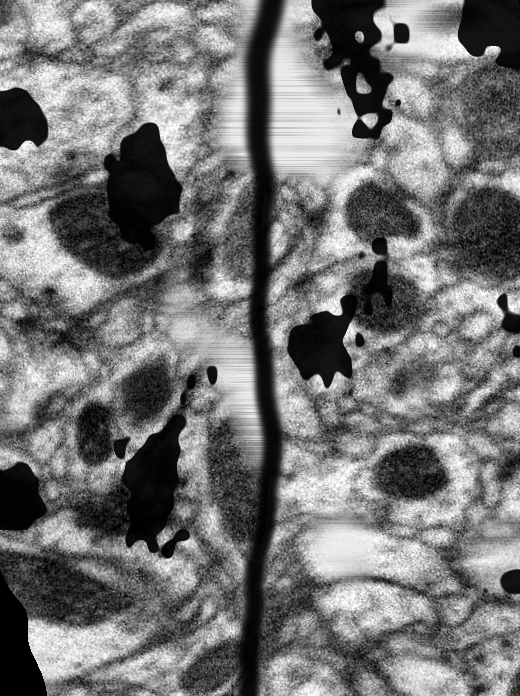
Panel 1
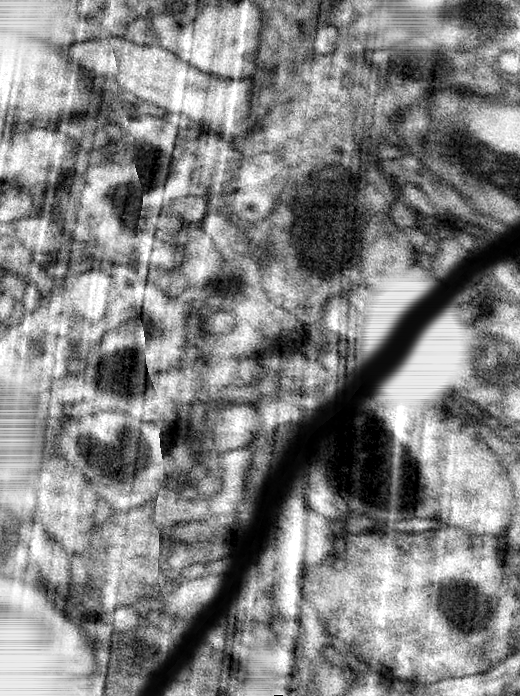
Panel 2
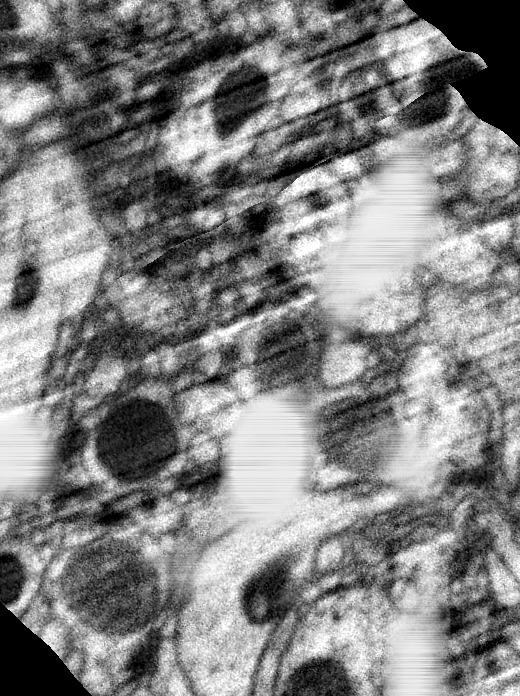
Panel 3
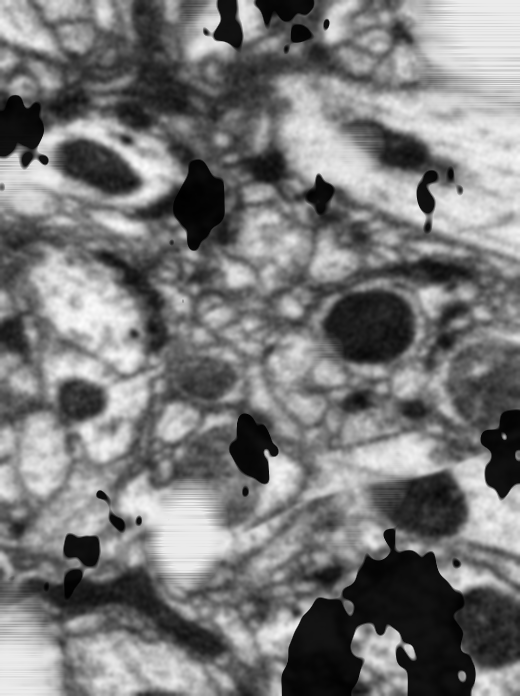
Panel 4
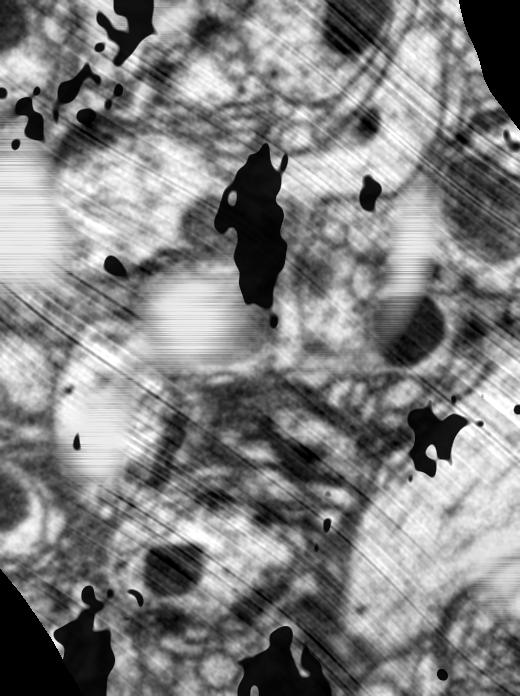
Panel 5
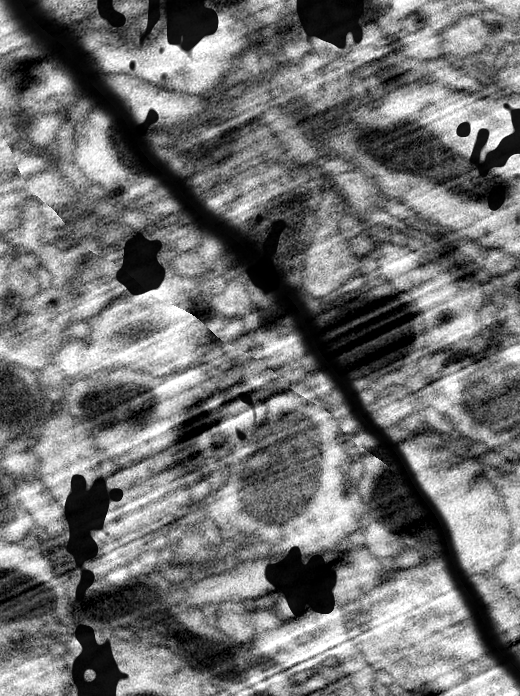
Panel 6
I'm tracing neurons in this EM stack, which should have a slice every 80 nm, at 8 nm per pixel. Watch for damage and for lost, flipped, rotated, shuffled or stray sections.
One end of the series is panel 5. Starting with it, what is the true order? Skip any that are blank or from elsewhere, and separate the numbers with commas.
5, 3, 4, 6, 2, 1

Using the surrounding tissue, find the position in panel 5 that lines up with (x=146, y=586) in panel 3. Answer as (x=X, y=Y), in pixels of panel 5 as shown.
(x=451, y=194)

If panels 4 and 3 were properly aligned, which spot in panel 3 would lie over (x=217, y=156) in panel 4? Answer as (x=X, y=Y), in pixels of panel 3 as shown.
(x=136, y=184)

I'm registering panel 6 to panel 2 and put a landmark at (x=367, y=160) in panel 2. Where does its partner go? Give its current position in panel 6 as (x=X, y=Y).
(x=327, y=173)

